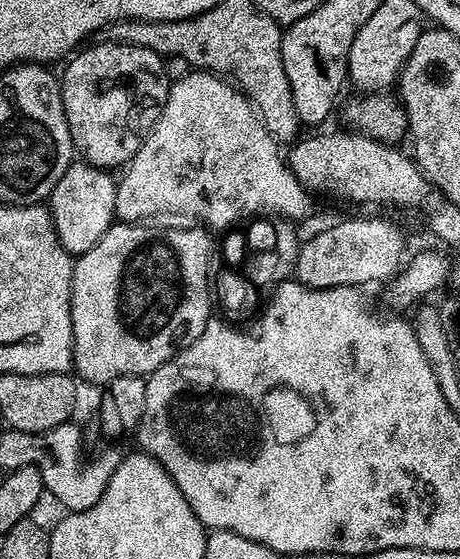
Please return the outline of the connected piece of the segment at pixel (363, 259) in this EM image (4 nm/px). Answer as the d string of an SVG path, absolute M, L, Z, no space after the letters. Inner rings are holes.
M343 219L324 231L319 231L293 259L293 275L307 287L359 287L374 279L390 281L405 263L403 257L403 231L387 219Z

